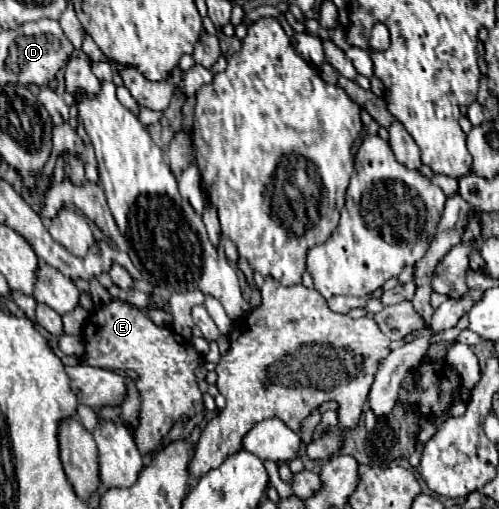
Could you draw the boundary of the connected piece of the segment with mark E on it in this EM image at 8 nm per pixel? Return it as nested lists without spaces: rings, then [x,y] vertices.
[[[112,301],[96,309],[84,327],[86,355],[84,363],[106,369],[130,369],[138,375],[136,389],[142,397],[140,425],[134,431],[136,445],[142,455],[158,449],[168,431],[182,419],[190,419],[204,411],[202,391],[198,389],[194,369],[204,357],[194,351],[190,341],[172,335],[170,329],[154,325],[140,309],[120,301]]]

